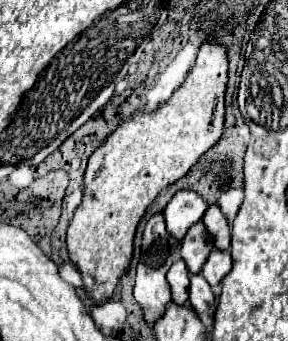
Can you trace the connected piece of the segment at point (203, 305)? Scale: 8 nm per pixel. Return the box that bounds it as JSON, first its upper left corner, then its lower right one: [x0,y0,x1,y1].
[189,273,215,315]

